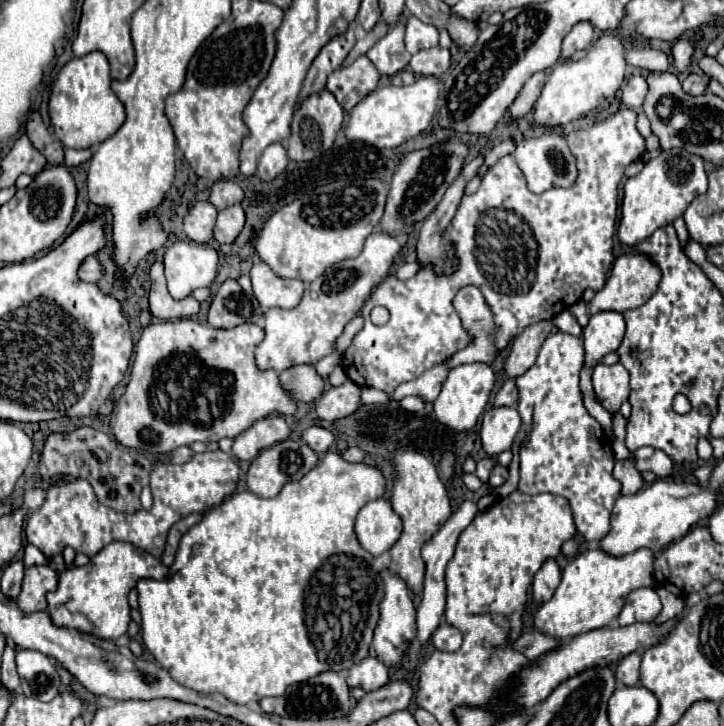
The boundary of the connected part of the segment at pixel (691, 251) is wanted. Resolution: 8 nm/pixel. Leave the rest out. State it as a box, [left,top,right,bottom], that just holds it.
[684,241,706,265]

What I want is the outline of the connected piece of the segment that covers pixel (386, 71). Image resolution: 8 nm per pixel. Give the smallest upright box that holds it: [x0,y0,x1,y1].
[366,17,410,77]

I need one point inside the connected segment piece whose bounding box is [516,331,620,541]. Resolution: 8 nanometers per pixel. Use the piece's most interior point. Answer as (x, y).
(566, 452)

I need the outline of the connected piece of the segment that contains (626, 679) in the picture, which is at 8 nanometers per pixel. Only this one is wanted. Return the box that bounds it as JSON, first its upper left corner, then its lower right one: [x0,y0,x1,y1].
[616,653,640,685]

